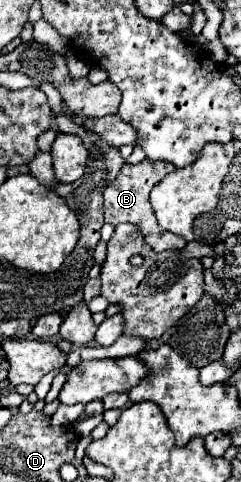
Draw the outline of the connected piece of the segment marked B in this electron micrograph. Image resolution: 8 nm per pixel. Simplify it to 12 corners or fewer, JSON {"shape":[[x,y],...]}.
{"shape":[[124,163],[104,189],[104,221],[132,223],[152,251],[186,241],[160,231],[148,195],[176,167]]}

